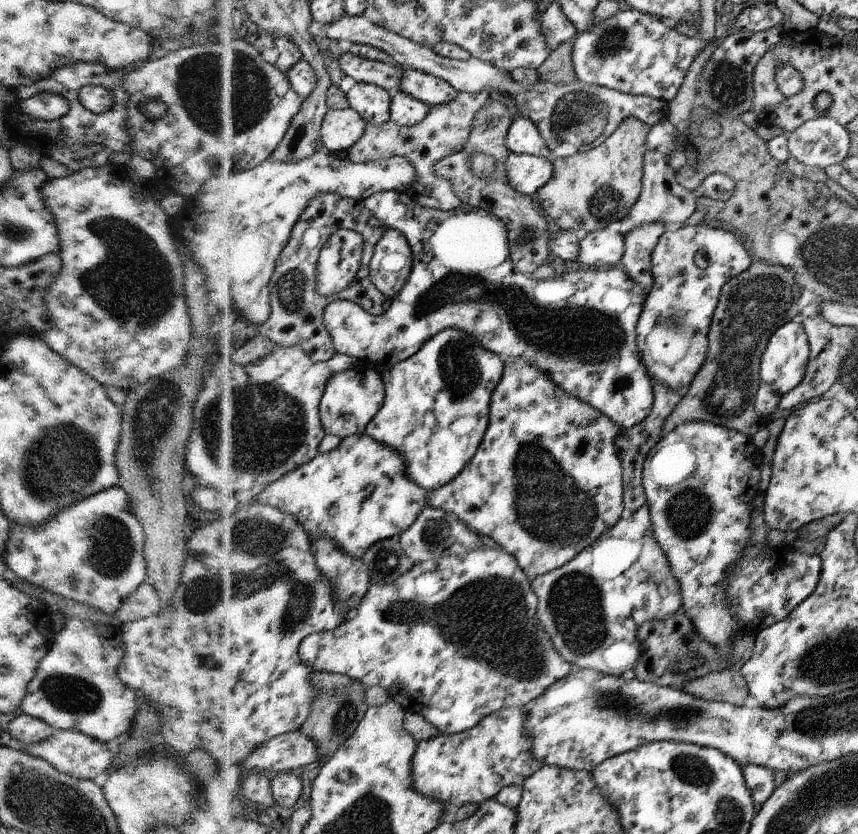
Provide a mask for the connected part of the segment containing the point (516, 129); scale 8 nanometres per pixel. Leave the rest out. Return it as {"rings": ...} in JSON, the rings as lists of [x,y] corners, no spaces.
{"rings":[[[526,117],[513,120],[507,136],[507,146],[512,153],[538,155],[552,158],[551,150],[537,125]]]}

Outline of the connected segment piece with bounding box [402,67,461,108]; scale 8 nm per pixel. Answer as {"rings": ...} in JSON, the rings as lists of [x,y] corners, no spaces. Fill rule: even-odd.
{"rings":[[[404,68],[405,77],[402,90],[418,97],[420,100],[426,101],[432,108],[452,103],[461,95],[461,91],[453,84],[450,84],[450,81],[427,72]]]}

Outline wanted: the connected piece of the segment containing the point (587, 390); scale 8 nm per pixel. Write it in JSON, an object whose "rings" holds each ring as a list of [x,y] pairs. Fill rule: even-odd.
{"rings":[[[382,191],[377,195],[371,196],[368,200],[359,201],[355,198],[342,196],[340,193],[330,193],[328,195],[319,196],[310,203],[309,210],[302,215],[301,222],[297,224],[294,229],[293,237],[290,239],[285,251],[280,255],[278,261],[277,271],[274,274],[272,282],[271,303],[273,304],[273,313],[271,318],[268,319],[260,328],[256,330],[264,333],[270,340],[276,342],[276,346],[289,347],[299,346],[306,349],[310,356],[317,361],[327,361],[337,353],[343,355],[350,355],[359,358],[363,362],[375,363],[383,365],[385,368],[396,366],[398,363],[404,362],[418,354],[429,340],[446,328],[457,328],[468,331],[482,346],[490,351],[498,353],[504,362],[512,361],[517,356],[526,357],[531,363],[538,365],[547,375],[566,392],[578,397],[580,400],[590,403],[595,409],[601,413],[609,416],[622,430],[626,430],[640,424],[642,420],[646,419],[650,411],[653,410],[655,400],[654,386],[650,381],[649,374],[645,362],[641,359],[637,347],[637,332],[636,327],[646,300],[645,288],[635,281],[630,272],[626,272],[623,268],[608,268],[608,270],[587,270],[579,272],[566,272],[561,276],[549,278],[543,281],[536,281],[528,275],[523,275],[520,271],[516,270],[514,263],[510,260],[509,244],[507,241],[508,233],[507,226],[495,214],[492,214],[486,209],[476,208],[471,205],[466,205],[461,209],[452,209],[445,211],[444,209],[435,209],[423,205],[418,199],[415,199],[410,192]],[[340,229],[352,229],[361,232],[366,239],[367,246],[365,247],[365,260],[361,268],[359,278],[346,289],[343,293],[333,297],[323,297],[317,289],[318,284],[318,265],[320,264],[322,249],[325,248],[326,243],[331,239],[331,236],[338,232]],[[396,229],[403,232],[410,241],[413,251],[415,252],[415,267],[413,275],[410,277],[409,283],[405,286],[405,290],[401,292],[400,296],[395,299],[385,295],[373,281],[371,273],[371,264],[375,257],[376,247],[378,243],[384,238],[384,235],[390,230]]]}

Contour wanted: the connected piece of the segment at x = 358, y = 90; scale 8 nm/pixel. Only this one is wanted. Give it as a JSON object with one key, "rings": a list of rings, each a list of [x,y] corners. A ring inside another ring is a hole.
{"rings":[[[357,83],[348,93],[349,104],[368,124],[382,126],[393,120],[394,93],[380,85]]]}

